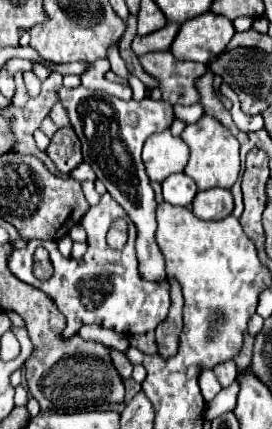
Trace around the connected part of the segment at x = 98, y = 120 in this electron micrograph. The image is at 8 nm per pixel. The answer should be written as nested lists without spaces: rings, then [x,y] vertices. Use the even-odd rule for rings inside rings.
[[[62,87],[60,91],[62,105],[66,107],[72,127],[82,141],[82,155],[84,161],[92,167],[96,177],[106,185],[108,193],[122,205],[122,209],[128,213],[128,217],[134,221],[138,229],[138,239],[136,239],[136,257],[138,257],[138,271],[142,279],[162,283],[166,281],[166,267],[164,267],[164,257],[162,251],[156,243],[156,201],[154,201],[154,191],[150,187],[148,175],[144,171],[144,163],[140,159],[142,145],[144,141],[158,131],[164,131],[172,125],[174,113],[172,105],[164,101],[154,101],[150,97],[142,101],[122,101],[116,99],[104,91],[94,91],[86,87],[76,87],[76,89],[66,89]]]

